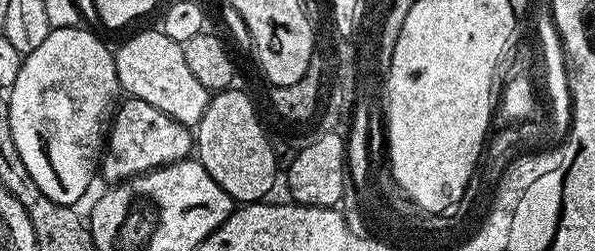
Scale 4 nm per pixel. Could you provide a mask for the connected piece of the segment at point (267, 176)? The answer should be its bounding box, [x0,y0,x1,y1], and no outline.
[196,86,279,205]

